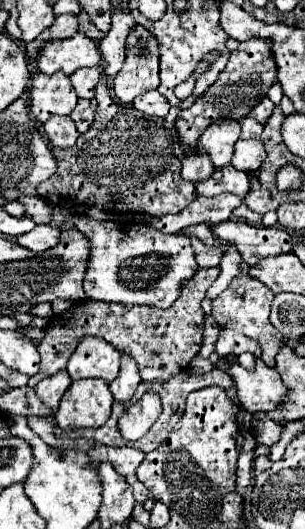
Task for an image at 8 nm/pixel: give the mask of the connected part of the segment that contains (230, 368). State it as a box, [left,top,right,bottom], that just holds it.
[216,357,288,413]

